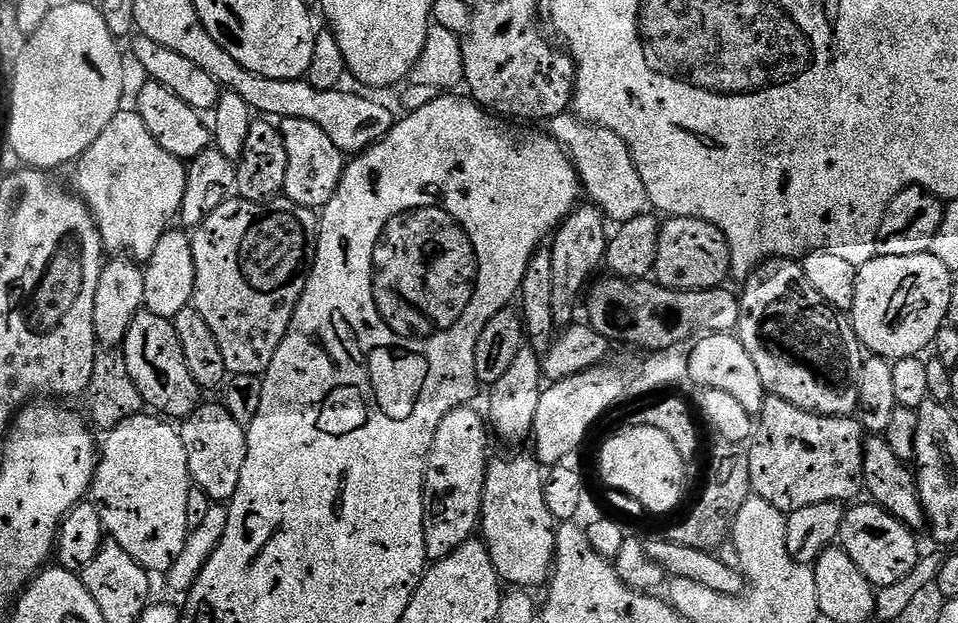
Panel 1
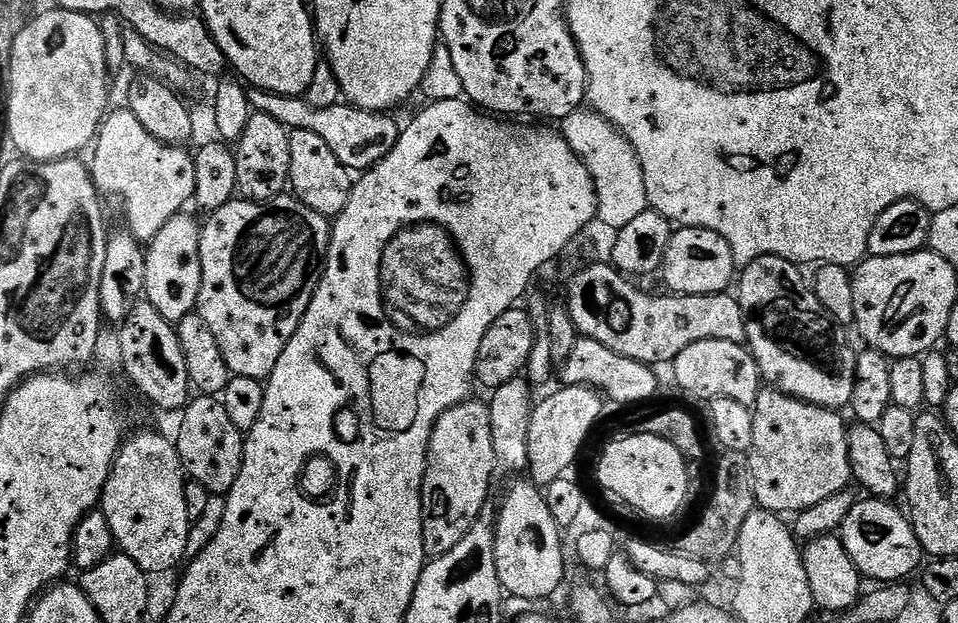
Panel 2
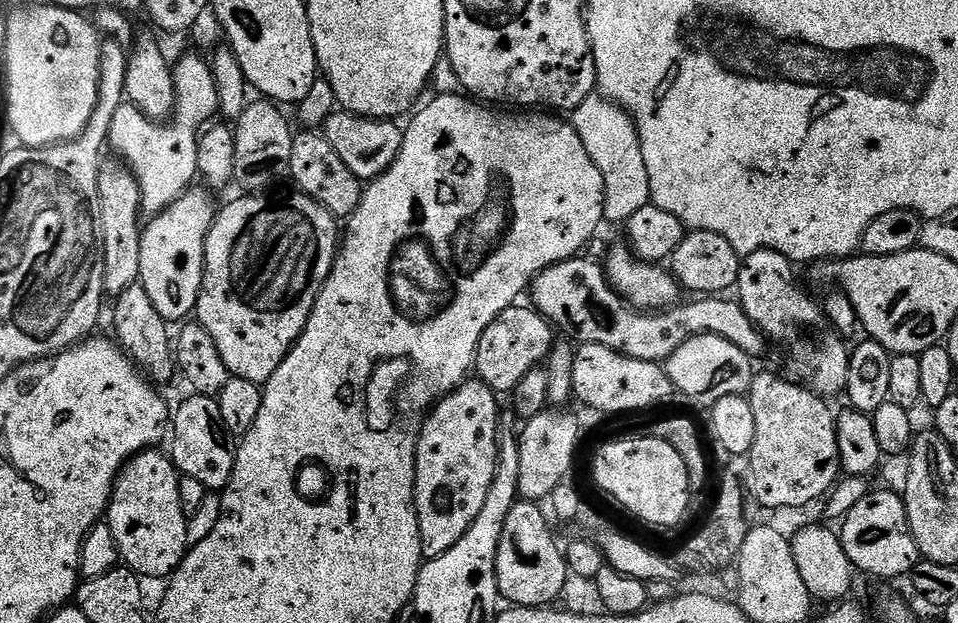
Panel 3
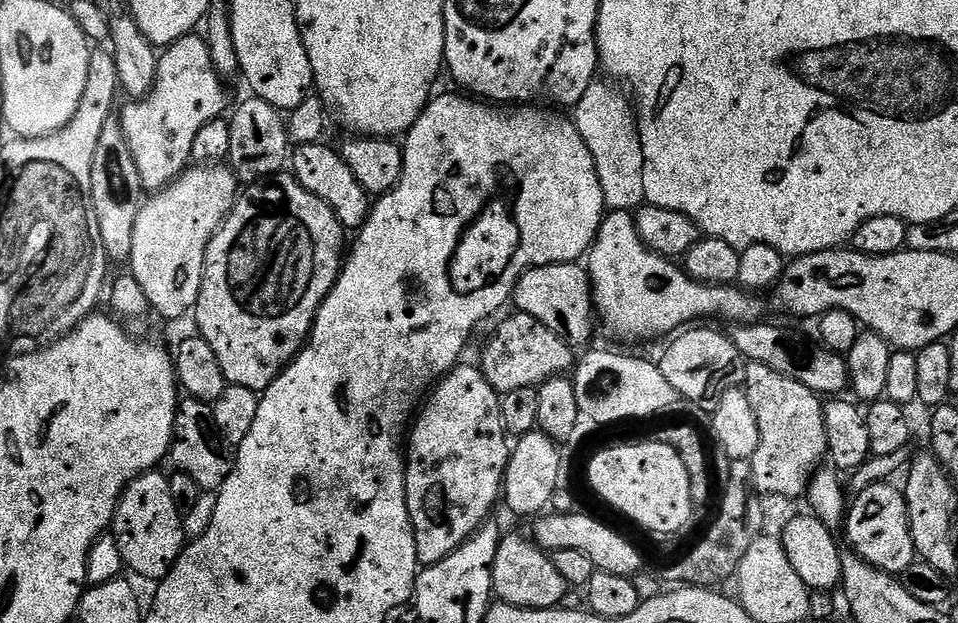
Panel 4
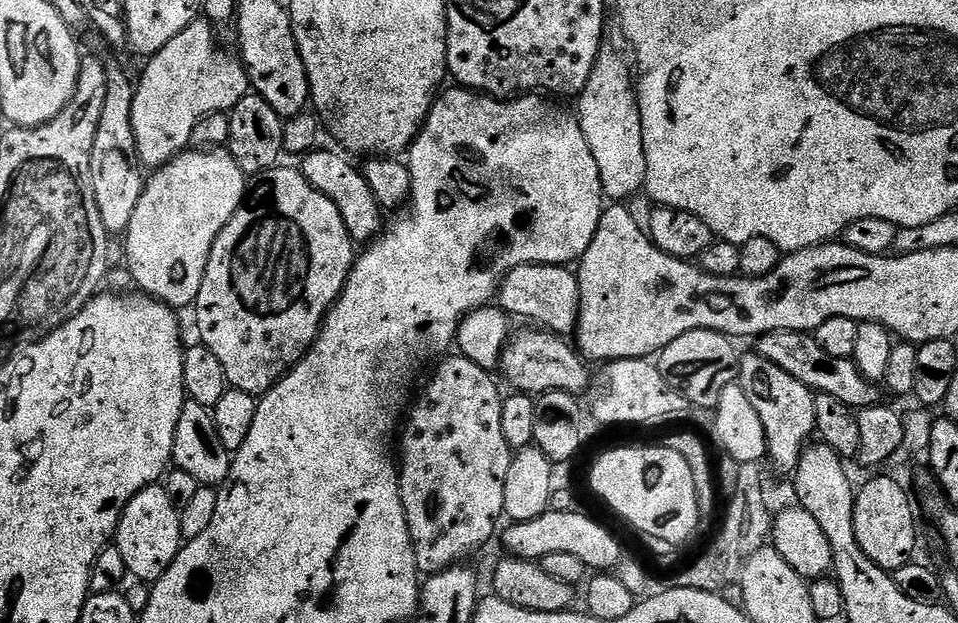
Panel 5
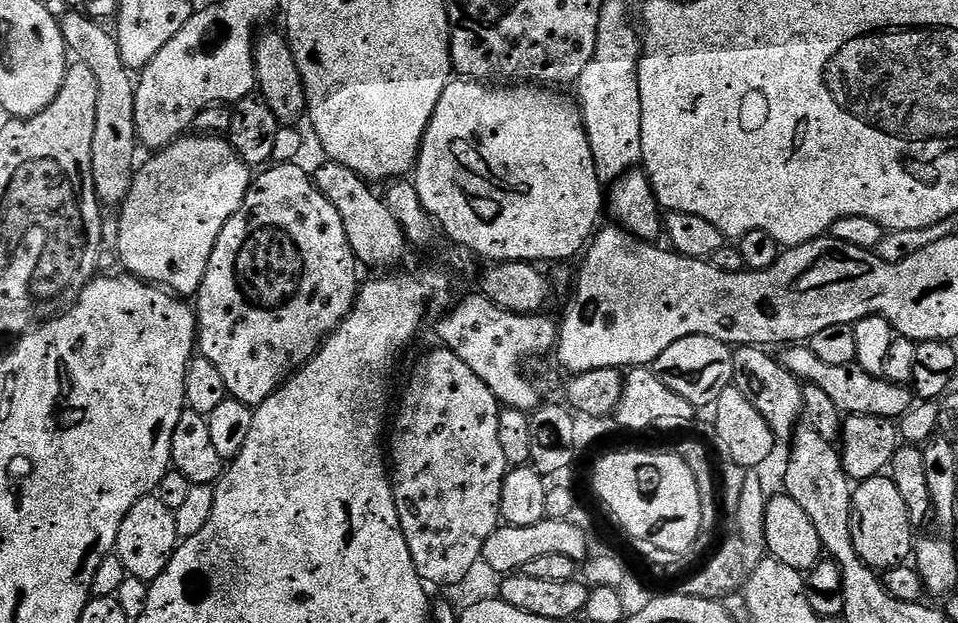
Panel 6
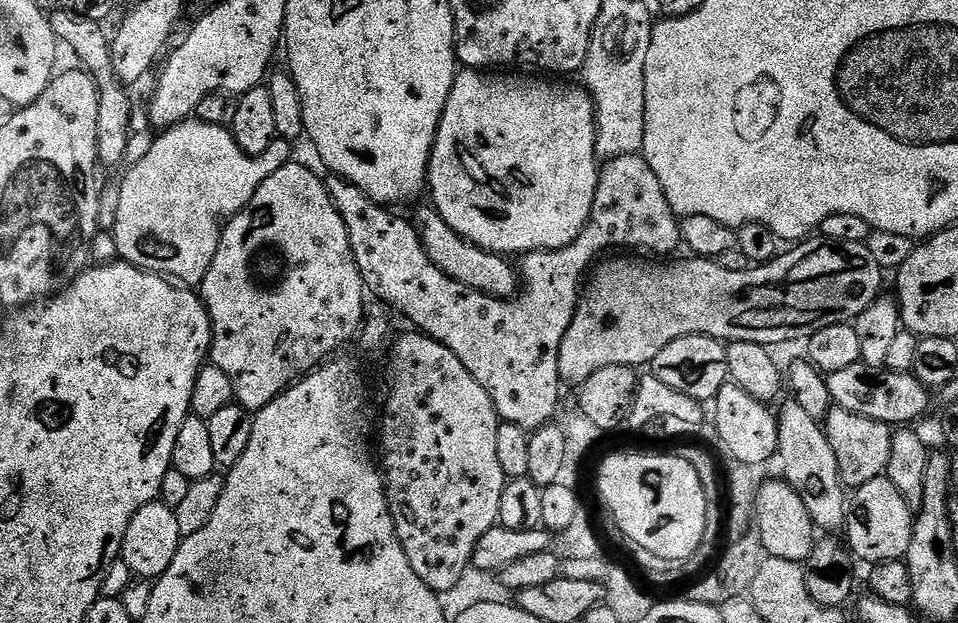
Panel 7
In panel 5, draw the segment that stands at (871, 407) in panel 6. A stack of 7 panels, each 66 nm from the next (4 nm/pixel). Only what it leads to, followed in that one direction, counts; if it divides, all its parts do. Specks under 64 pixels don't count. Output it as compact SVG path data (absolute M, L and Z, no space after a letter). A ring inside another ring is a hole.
M774 330L759 337L755 344L755 355L766 358L766 362L774 362L774 366L786 370L790 378L798 378L798 382L812 389L813 393L838 398L838 402L842 402L853 410L869 408L881 403L881 389L860 373L856 361L846 358L830 358L830 354L826 354L826 350L818 346L815 335L794 330Z

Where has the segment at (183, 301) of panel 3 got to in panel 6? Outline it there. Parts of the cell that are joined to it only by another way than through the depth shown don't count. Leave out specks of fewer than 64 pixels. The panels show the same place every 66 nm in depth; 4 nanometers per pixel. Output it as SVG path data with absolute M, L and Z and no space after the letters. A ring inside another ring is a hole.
M185 134L153 156L156 156L153 160L139 165L129 194L118 212L121 224L119 260L124 264L125 273L163 286L181 297L192 298L199 293L202 278L206 278L218 234L222 234L228 219L242 206L252 186L254 172L242 162L227 139L216 134Z

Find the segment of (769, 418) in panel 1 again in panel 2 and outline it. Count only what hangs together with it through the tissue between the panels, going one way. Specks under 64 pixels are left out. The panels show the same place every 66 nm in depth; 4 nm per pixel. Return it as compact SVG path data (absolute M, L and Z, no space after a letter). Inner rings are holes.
M771 386L765 387L752 408L754 438L746 455L752 471L752 489L761 509L795 514L853 483L848 457L849 425L839 411L808 404Z

